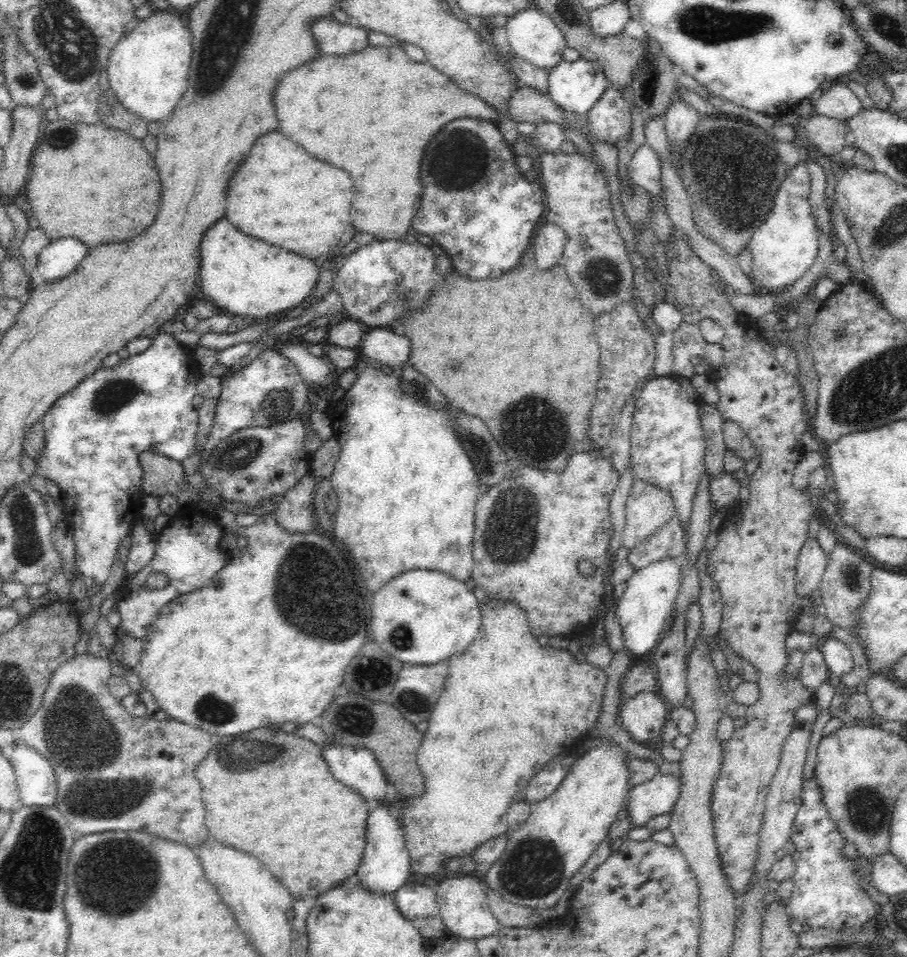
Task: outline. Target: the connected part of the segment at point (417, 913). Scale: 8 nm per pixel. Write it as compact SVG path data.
M405 883L394 891L396 905L408 920L420 923L424 918L439 914L440 907L434 896L434 890L426 884Z

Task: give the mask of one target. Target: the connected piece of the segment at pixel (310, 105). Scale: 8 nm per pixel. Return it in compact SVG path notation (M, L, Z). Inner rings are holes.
M368 44L366 48L350 54L316 56L314 60L300 64L278 78L274 84L272 102L276 106L280 132L286 138L300 144L314 158L346 170L354 180L354 186L368 190L368 202L352 204L352 220L358 232L368 232L380 241L402 240L411 231L411 220L418 210L418 196L422 192L418 182L418 166L428 136L434 136L438 128L461 116L498 123L501 115L477 96L461 90L429 63L411 61L396 45ZM368 176L372 176L374 182L364 182Z

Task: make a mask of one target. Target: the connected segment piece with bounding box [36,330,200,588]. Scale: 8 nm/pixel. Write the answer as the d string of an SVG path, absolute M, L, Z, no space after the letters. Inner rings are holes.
M162 330L156 334L156 338L152 339L150 346L143 352L120 359L119 363L113 367L100 368L88 380L84 380L78 388L74 388L74 392L70 392L62 400L58 400L58 404L54 404L54 408L50 408L50 412L46 414L46 420L44 420L46 446L44 446L42 458L36 462L36 474L37 476L51 478L59 486L61 495L65 499L62 503L62 509L64 509L66 514L70 514L70 520L72 520L72 526L74 526L72 538L76 544L75 561L77 567L83 576L91 577L98 588L102 588L106 584L108 576L110 576L111 566L114 564L114 560L116 560L116 549L118 549L121 540L142 517L142 499L145 493L140 488L141 468L137 461L137 456L141 452L155 452L156 454L167 456L167 458L171 458L176 462L182 462L186 458L190 458L195 452L199 422L198 410L194 408L193 400L197 394L199 378L200 374L197 371L193 353L182 346L182 343L172 333L170 334L170 332Z

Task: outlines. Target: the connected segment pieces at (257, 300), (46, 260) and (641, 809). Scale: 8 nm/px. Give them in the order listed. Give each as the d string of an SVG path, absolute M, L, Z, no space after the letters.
M220 218L206 230L200 242L199 262L199 280L204 295L225 308L224 312L232 312L238 319L257 319L274 313L285 314L292 307L302 303L318 282L318 267L314 260L306 260L304 256L286 252L282 248L246 236L238 232L238 228L234 228L226 218Z
M74 238L54 240L37 256L38 272L45 283L62 280L78 268L78 264L84 260L86 254L88 254L88 248L84 244L78 244L78 240Z
M658 774L631 788L625 806L632 828L646 826L652 818L671 813L680 790L679 780L668 774Z

